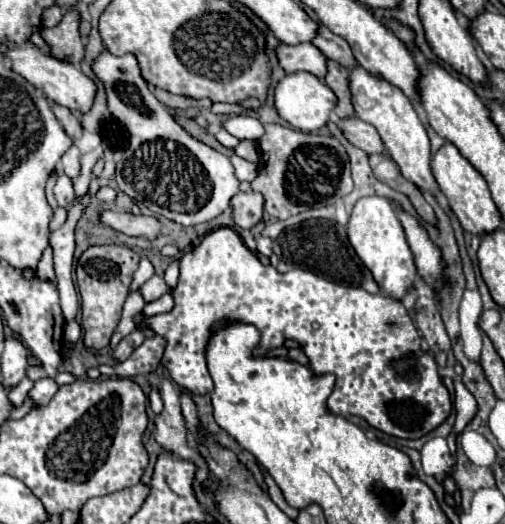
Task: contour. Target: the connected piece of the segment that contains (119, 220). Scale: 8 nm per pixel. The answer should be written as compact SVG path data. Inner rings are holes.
M104 210L100 214L100 220L126 234L126 236L142 236L142 238L156 238L160 234L160 222L152 216L134 216L128 212L112 212L112 210Z

